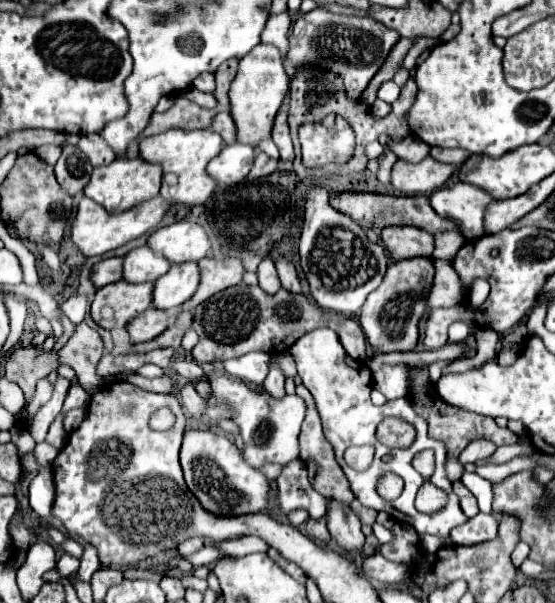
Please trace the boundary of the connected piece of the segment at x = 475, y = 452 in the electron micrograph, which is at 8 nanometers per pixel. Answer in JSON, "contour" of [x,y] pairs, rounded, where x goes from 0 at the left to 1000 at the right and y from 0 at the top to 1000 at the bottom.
{"contour":[[[854,730],[840,740],[840,746],[832,746],[832,753],[825,756],[825,766],[829,769],[840,769],[840,766],[858,766],[865,760],[876,760],[883,756],[886,750],[894,746],[894,740],[886,733],[876,733],[876,730]]]}

